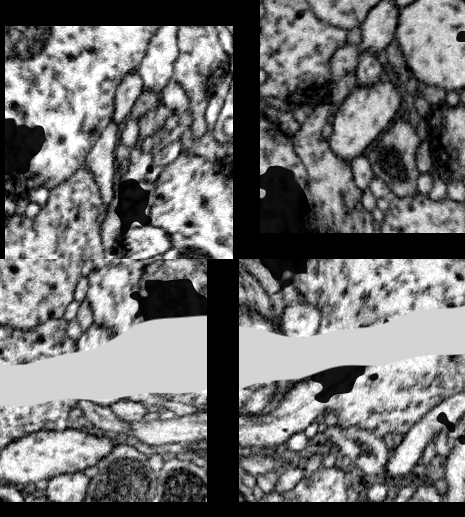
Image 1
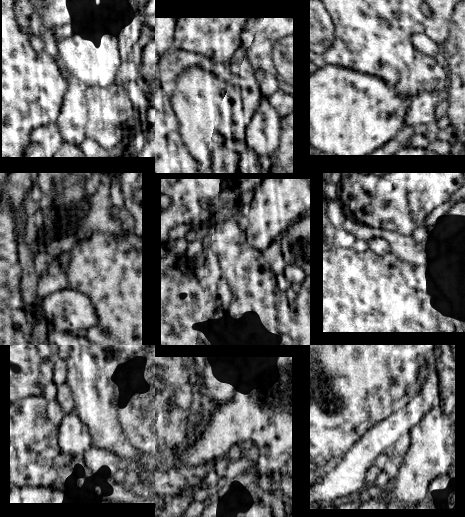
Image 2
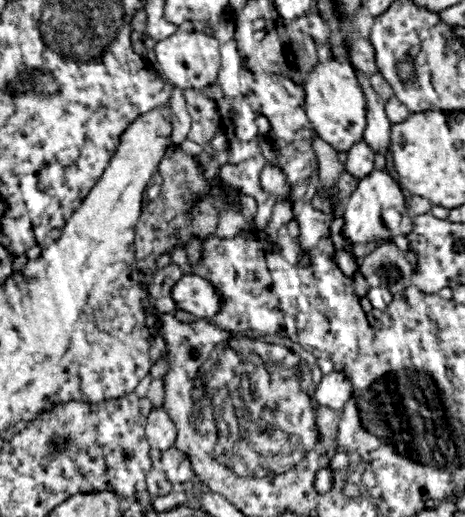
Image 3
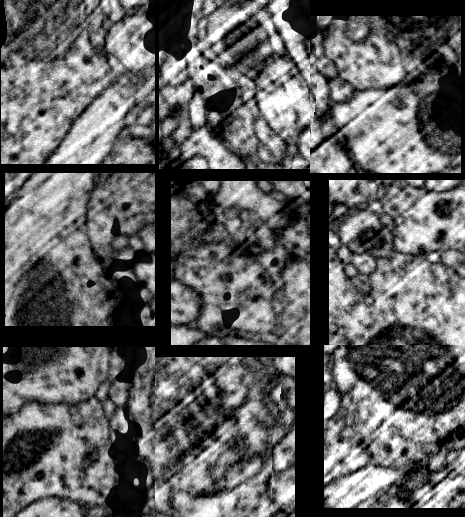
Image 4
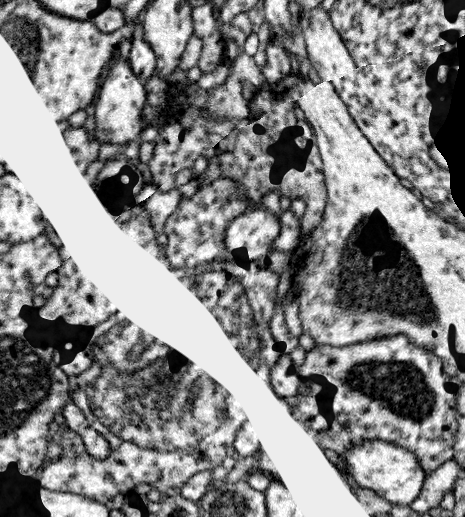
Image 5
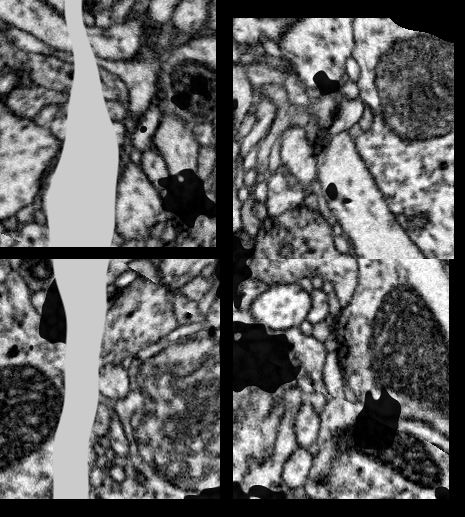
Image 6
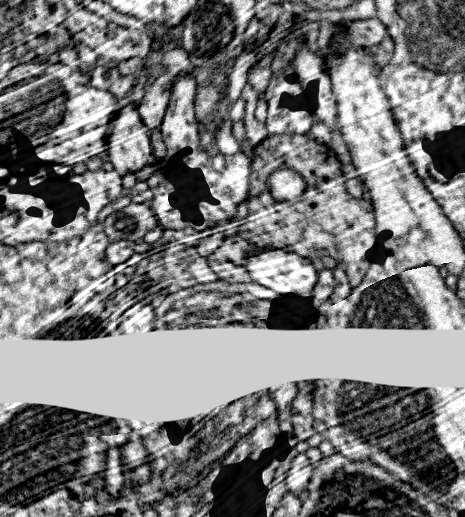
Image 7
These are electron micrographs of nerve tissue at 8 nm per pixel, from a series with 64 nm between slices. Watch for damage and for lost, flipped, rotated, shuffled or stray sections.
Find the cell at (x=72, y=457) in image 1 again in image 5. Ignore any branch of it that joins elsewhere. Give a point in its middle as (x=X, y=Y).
(x=393, y=474)

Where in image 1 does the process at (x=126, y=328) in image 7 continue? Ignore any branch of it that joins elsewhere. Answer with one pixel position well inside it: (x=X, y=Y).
(x=301, y=326)

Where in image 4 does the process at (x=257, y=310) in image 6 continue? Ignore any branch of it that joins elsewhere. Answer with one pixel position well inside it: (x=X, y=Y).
(x=178, y=304)

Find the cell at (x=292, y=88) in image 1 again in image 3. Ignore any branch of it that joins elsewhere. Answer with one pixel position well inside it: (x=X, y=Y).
(x=288, y=144)

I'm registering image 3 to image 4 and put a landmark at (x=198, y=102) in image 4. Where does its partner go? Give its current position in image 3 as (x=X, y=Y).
(x=250, y=114)

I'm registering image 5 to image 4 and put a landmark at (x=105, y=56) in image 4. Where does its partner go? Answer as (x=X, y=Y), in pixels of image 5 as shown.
(x=334, y=0)

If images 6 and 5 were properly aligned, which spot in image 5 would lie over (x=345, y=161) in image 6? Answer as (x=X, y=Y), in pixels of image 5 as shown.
(x=324, y=31)

